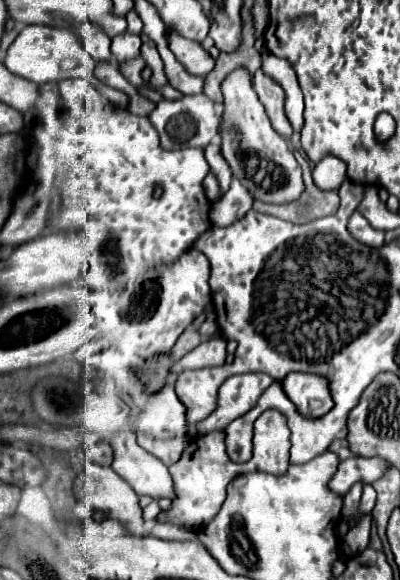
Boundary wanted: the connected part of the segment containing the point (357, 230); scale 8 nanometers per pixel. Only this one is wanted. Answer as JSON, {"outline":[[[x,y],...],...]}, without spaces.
{"outline":[[[352,213],[350,221],[348,221],[348,231],[352,233],[352,237],[368,247],[380,247],[384,245],[384,233],[376,231],[370,227],[370,223],[366,221],[366,217],[362,213]]]}

